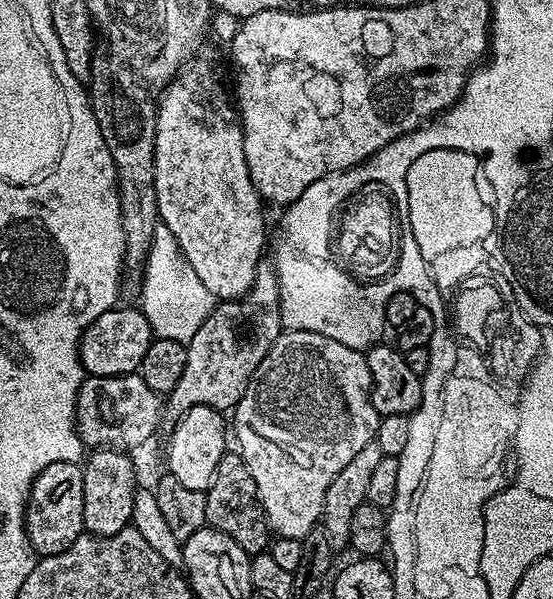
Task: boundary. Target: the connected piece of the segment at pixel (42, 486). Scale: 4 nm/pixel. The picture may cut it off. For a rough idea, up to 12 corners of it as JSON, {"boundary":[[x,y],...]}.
{"boundary":[[47,465],[29,488],[25,532],[38,556],[85,531],[83,470]]}

